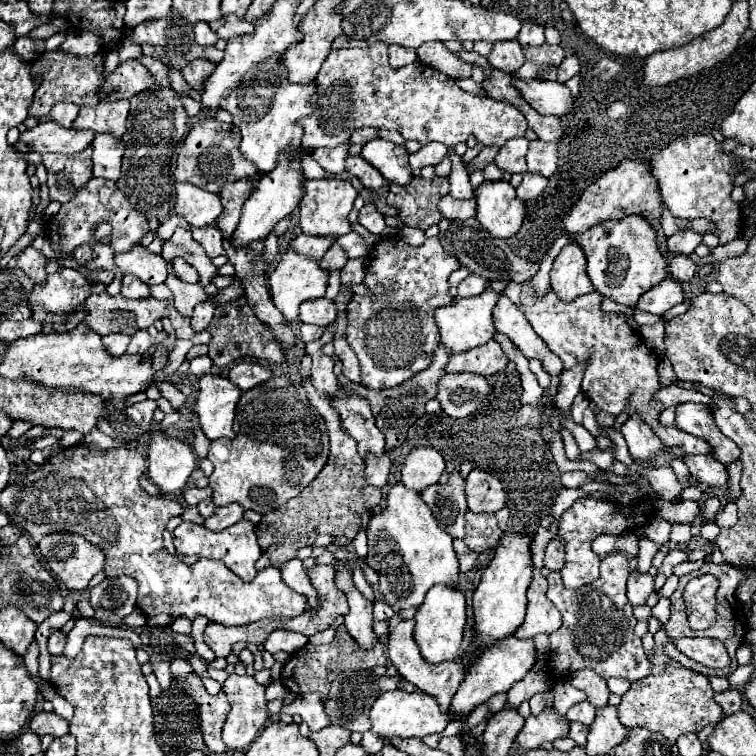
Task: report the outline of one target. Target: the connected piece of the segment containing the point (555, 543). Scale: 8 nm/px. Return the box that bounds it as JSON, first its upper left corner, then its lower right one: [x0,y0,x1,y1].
[544,539,566,571]

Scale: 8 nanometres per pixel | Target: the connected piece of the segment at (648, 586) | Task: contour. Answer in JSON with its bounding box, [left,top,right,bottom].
[628,571,654,607]

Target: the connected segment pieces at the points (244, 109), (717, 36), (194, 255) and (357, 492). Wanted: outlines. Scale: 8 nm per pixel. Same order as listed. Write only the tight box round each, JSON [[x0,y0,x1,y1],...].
[[222,53,316,171],[644,1,748,87],[162,227,218,287],[256,379,382,567]]

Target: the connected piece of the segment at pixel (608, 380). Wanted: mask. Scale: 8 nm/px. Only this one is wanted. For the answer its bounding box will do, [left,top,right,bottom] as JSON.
[520,283,712,455]

